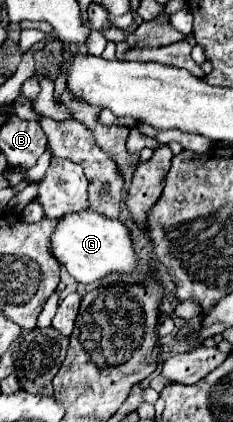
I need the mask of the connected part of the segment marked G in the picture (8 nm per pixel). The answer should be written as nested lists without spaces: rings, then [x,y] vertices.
[[[69,212],[59,218],[51,234],[51,254],[57,258],[67,272],[83,284],[91,284],[111,272],[121,272],[131,276],[135,270],[135,252],[129,238],[129,230],[119,222],[105,218],[97,212]]]

